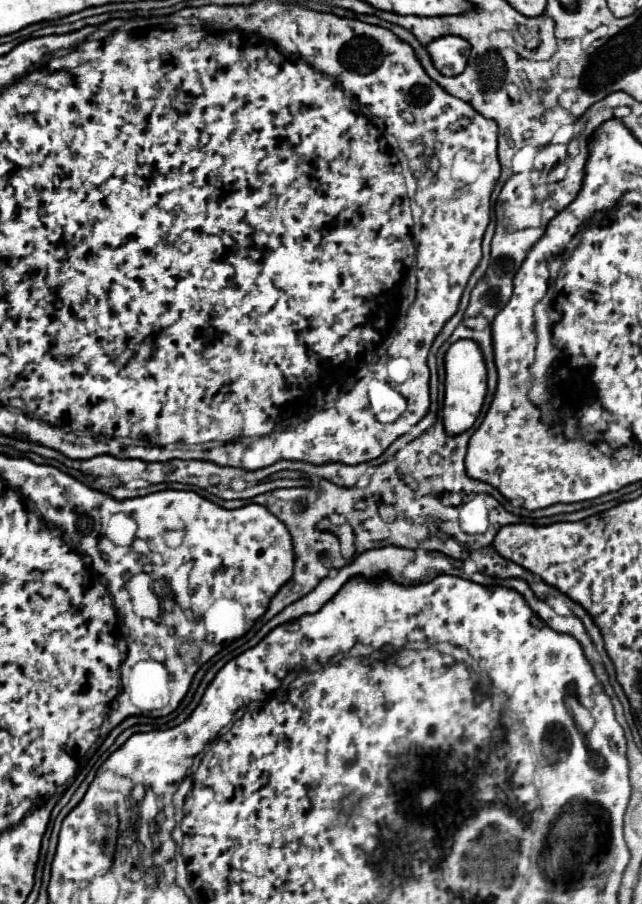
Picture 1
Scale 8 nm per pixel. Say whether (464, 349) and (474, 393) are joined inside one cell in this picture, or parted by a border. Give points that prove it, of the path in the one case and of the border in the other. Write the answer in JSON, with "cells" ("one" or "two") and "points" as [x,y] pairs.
{"cells":"one","points":[[467,371]]}

